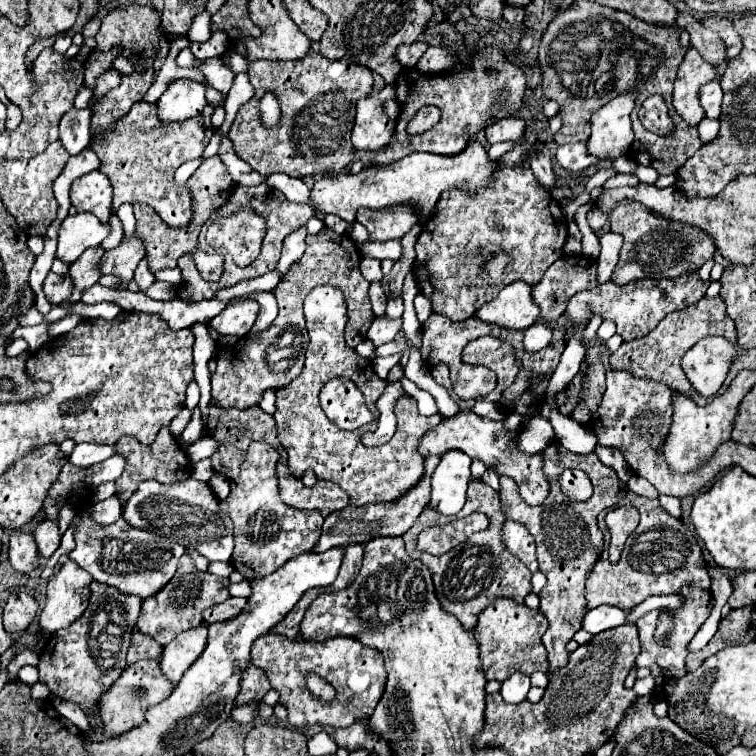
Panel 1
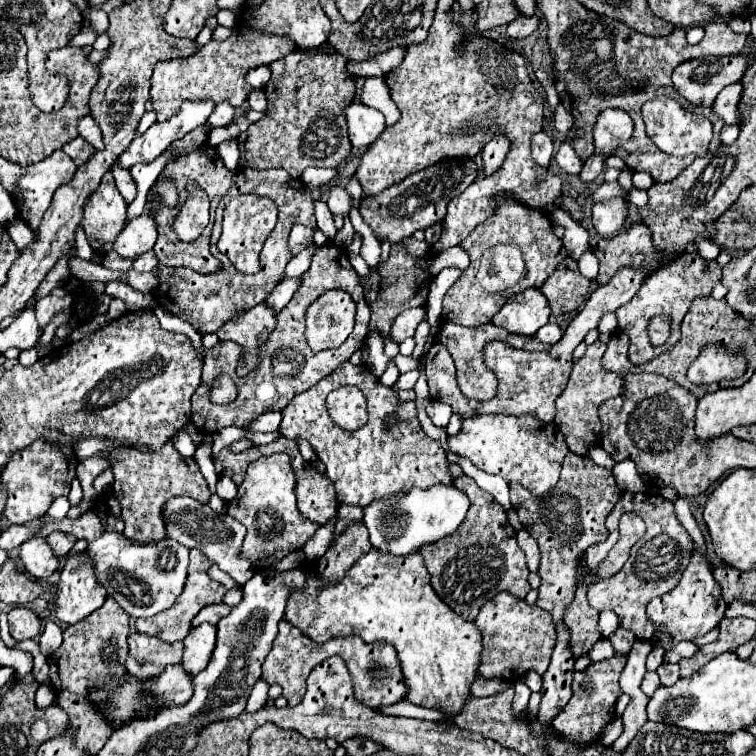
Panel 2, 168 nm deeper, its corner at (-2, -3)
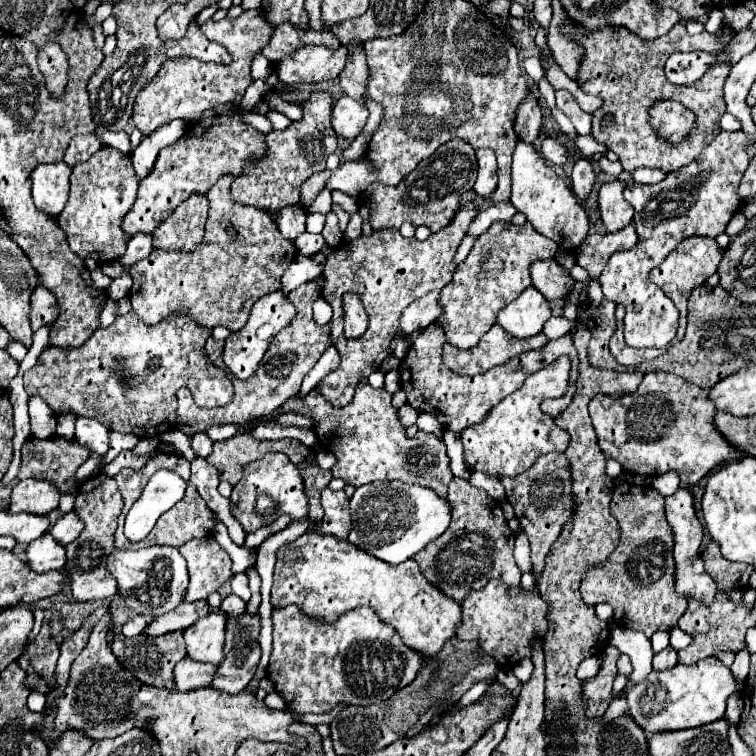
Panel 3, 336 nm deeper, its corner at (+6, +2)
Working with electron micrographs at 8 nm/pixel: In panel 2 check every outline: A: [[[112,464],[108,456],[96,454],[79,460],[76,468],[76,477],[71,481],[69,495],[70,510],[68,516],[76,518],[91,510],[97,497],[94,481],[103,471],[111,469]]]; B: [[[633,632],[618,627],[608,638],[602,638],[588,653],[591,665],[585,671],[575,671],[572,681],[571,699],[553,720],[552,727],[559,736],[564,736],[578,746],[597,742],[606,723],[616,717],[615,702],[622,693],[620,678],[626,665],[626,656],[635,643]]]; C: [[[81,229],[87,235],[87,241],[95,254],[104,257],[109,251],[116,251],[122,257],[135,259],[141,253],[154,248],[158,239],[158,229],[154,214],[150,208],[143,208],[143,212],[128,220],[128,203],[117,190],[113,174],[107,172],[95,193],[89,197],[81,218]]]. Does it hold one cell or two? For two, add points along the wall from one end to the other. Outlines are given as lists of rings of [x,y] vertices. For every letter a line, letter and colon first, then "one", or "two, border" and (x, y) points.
A: two, border (76, 475), (82, 488), (83, 497), (77, 505), (70, 507)
B: two, border (608, 638), (614, 649), (614, 655), (610, 658), (592, 662)
C: two, border (128, 220), (114, 240), (113, 249)

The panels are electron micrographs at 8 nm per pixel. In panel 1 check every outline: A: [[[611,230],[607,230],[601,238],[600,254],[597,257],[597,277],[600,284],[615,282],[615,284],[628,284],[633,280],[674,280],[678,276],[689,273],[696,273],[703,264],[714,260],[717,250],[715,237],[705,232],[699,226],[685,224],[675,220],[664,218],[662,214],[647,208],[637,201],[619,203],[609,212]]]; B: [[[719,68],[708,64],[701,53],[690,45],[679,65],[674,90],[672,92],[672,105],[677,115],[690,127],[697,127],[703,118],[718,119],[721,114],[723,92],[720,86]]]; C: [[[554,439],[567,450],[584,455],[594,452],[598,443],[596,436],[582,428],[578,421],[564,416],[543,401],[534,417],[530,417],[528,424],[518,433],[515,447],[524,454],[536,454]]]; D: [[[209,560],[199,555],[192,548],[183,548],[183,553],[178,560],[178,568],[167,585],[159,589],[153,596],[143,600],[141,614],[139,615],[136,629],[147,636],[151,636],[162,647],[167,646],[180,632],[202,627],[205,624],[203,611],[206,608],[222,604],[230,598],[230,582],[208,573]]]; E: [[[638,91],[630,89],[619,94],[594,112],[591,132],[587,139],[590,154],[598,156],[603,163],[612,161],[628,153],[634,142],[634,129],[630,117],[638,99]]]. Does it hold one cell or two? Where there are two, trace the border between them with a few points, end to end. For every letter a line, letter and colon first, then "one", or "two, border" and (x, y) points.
A: two, border (610, 230), (617, 231), (623, 238), (618, 262), (612, 269), (610, 280)
B: two, border (717, 77), (710, 79), (698, 89), (699, 103), (706, 116)
C: two, border (534, 416), (544, 417), (548, 421), (552, 427), (554, 438)
D: two, border (183, 552), (200, 570), (206, 571)
E: one

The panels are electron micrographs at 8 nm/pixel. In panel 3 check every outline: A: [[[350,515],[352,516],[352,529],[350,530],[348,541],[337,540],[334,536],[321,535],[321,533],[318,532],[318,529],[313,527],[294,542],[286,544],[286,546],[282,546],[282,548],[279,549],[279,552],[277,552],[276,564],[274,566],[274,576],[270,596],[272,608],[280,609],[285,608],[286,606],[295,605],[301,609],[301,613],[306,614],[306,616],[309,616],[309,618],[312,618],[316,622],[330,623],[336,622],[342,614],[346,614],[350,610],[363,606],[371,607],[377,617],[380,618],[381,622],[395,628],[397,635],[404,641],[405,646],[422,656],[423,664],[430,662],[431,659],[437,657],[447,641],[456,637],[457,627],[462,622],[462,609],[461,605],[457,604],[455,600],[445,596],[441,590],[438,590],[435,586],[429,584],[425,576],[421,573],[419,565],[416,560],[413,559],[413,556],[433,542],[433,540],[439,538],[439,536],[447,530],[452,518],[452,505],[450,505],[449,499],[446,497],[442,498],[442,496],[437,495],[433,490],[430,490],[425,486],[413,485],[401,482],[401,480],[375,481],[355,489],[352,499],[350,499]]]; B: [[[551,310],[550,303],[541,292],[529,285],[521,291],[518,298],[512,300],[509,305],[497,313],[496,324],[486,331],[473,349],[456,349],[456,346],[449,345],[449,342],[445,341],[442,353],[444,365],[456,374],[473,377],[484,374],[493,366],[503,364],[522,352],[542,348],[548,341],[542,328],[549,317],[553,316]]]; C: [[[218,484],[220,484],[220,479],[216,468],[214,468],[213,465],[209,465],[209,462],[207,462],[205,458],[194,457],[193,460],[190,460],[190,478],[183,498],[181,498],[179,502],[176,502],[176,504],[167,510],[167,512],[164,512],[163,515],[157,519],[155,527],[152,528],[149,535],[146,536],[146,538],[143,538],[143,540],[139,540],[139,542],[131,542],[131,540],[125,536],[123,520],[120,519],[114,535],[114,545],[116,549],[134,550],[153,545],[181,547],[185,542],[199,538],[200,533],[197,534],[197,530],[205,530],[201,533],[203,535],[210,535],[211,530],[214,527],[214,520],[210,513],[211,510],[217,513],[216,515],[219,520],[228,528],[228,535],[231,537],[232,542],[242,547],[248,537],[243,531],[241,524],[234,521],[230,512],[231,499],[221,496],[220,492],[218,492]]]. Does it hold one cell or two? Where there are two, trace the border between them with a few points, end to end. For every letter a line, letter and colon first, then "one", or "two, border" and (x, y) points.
A: two, border (347, 541), (390, 564), (401, 563), (412, 557)
B: two, border (496, 323), (514, 337), (529, 337), (542, 331)
C: two, border (188, 483), (198, 491), (210, 510)

